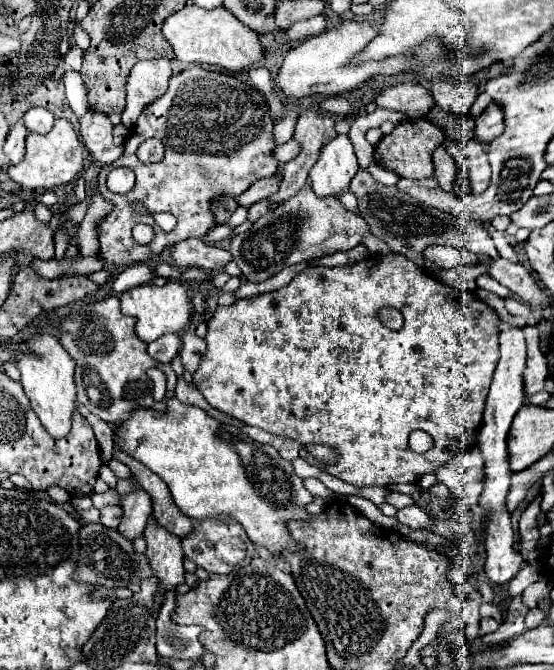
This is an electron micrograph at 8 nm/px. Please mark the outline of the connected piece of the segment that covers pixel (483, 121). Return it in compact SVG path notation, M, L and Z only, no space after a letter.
M492 102L476 120L474 138L480 144L490 144L494 138L502 136L502 132L504 132L504 112L496 102Z

